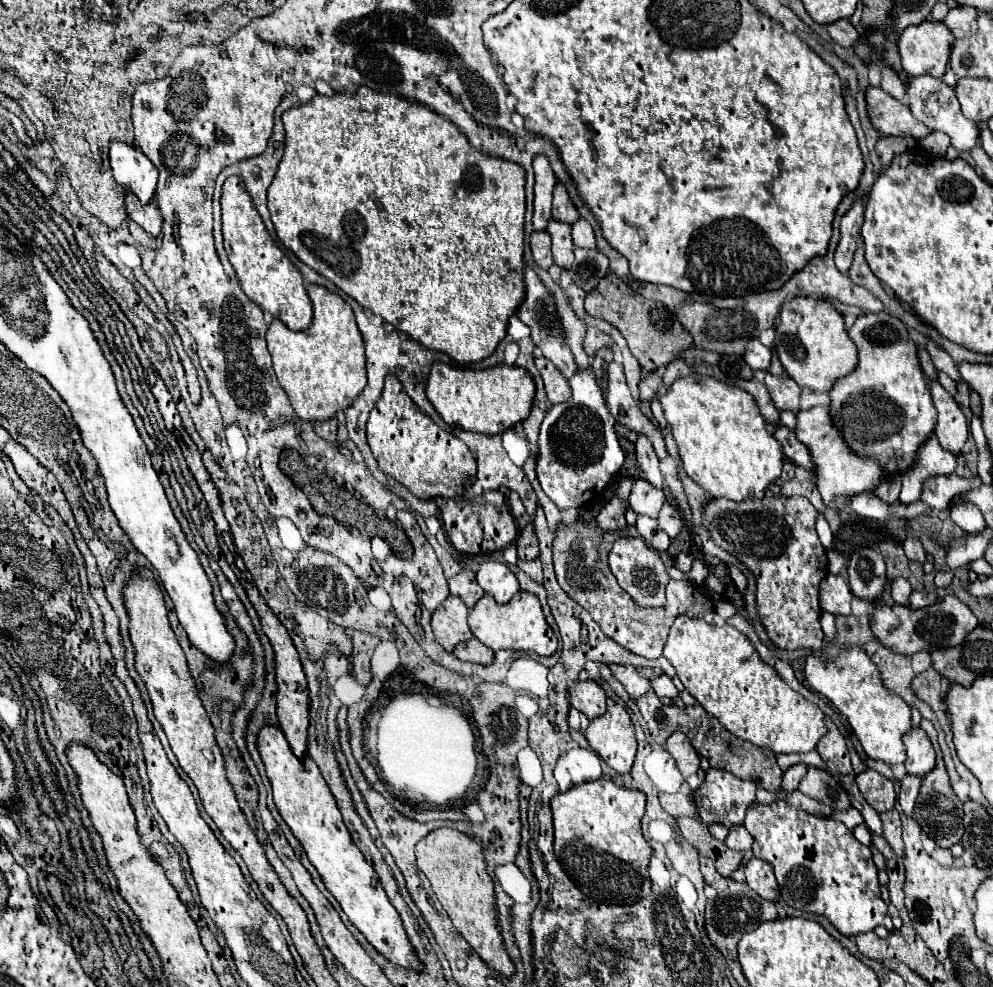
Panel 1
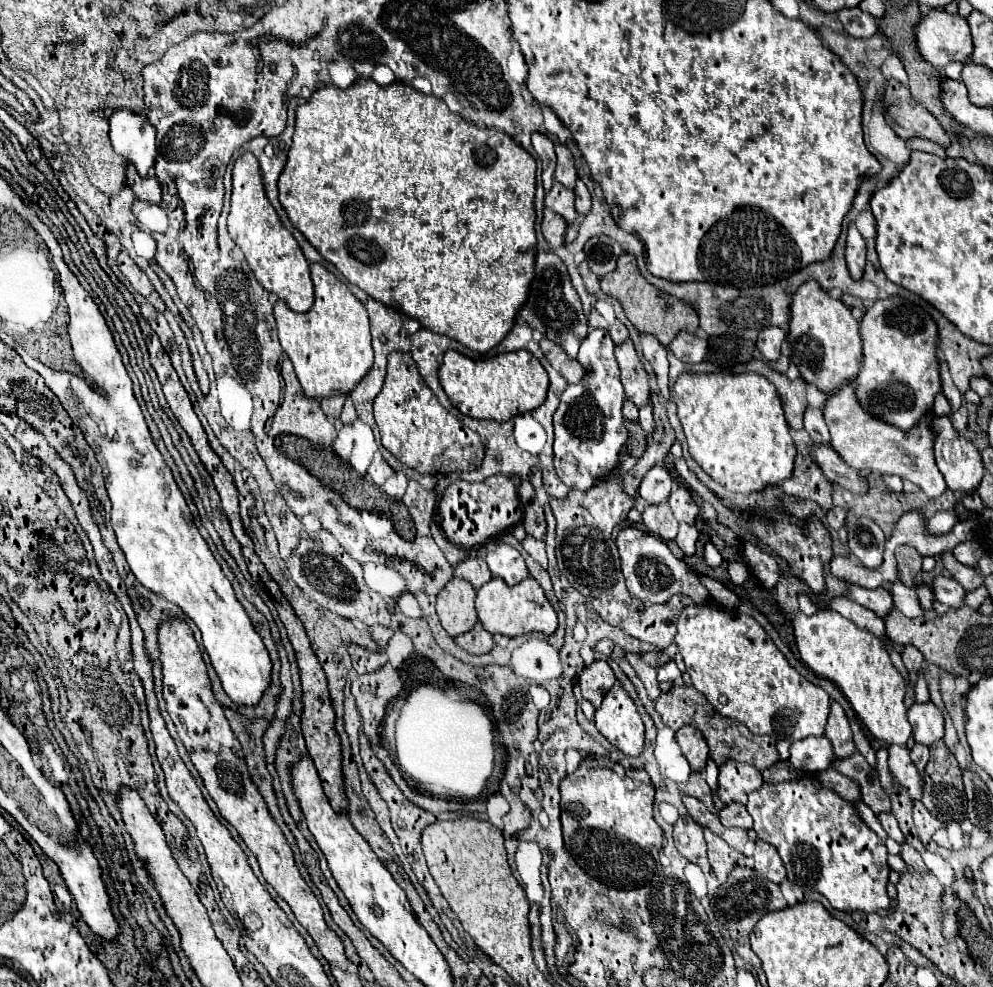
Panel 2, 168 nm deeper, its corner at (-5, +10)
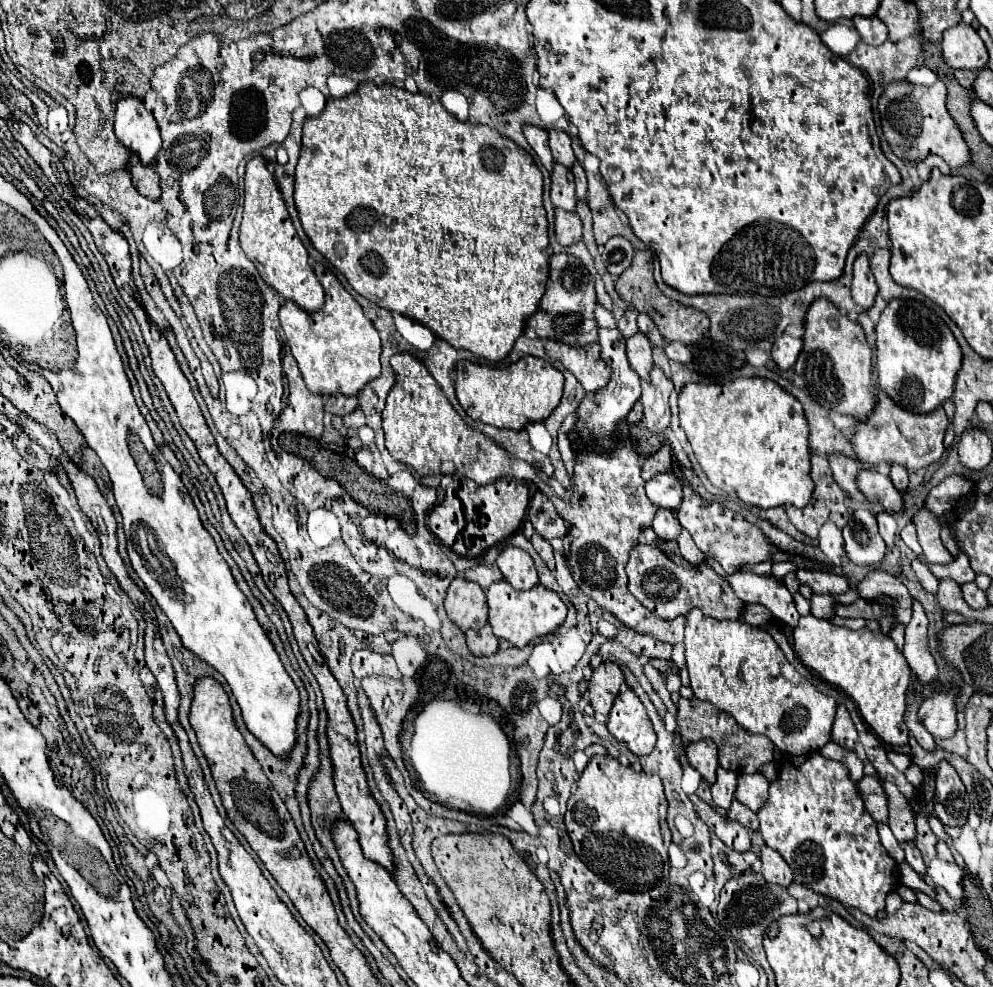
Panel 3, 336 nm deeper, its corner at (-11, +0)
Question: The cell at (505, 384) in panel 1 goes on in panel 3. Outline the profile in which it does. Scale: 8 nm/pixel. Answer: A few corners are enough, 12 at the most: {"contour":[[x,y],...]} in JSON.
{"contour":[[522,357],[456,365],[456,397],[476,421],[524,429],[562,397],[564,375]]}

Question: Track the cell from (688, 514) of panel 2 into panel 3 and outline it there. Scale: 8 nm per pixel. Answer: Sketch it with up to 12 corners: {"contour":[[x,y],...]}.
{"contour":[[692,493],[680,525],[728,575],[770,561],[768,537]]}

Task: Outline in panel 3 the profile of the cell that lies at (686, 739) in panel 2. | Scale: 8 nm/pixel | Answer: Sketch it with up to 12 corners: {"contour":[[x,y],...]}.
{"contour":[[710,739],[686,747],[688,763],[712,785],[718,749]]}

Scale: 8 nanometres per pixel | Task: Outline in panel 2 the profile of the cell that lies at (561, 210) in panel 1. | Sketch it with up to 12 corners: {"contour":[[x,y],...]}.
{"contour":[[556,145],[554,179],[574,189],[578,175],[574,157],[564,145]]}

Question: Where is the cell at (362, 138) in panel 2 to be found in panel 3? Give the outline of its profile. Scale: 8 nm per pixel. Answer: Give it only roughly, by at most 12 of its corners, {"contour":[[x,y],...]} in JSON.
{"contour":[[360,83],[294,201],[354,291],[504,359],[546,291],[542,173]]}

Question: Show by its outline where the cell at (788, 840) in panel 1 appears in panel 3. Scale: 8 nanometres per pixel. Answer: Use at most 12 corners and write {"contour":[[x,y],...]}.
{"contour":[[782,759],[758,811],[794,883],[868,917],[898,883],[848,767]]}

